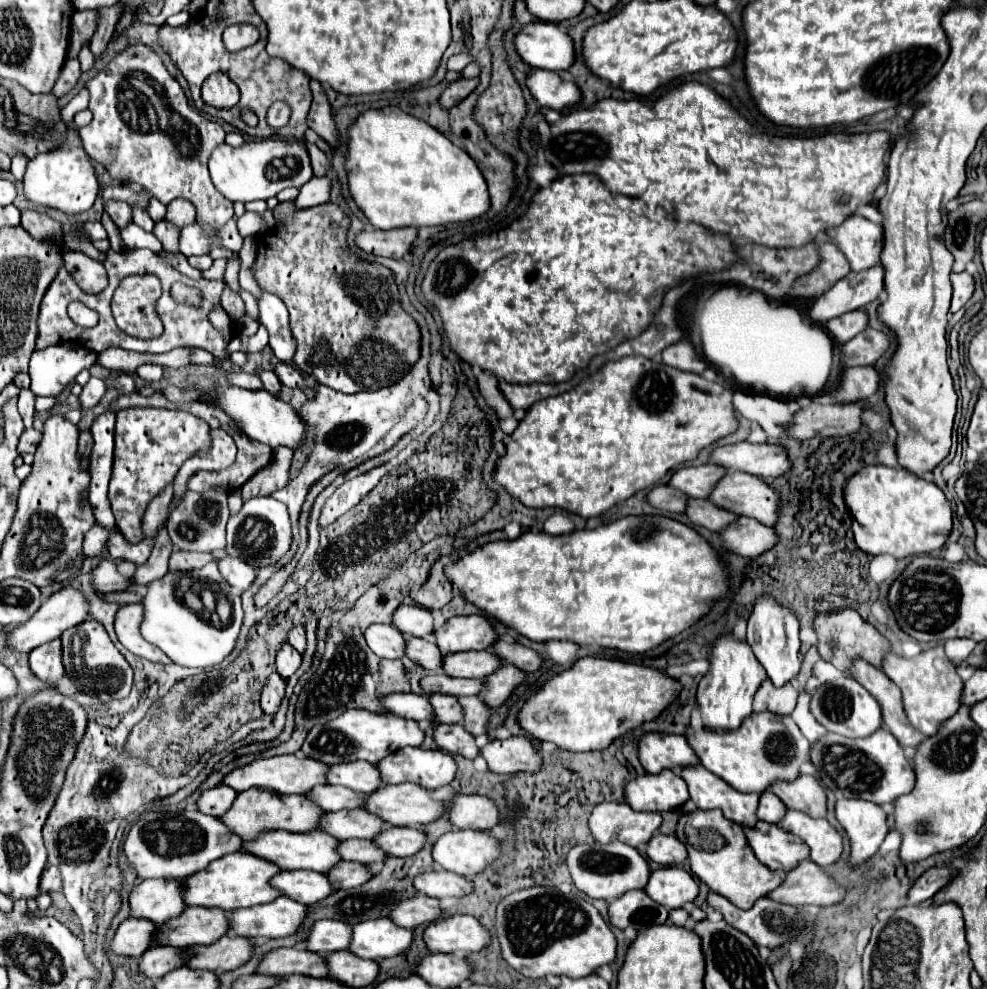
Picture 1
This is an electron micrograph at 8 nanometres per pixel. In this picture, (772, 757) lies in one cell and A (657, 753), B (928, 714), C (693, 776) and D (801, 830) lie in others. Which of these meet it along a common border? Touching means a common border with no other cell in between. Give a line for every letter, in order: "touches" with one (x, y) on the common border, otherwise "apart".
A: touches (692, 748)
B: apart
C: touches (726, 782)
D: apart

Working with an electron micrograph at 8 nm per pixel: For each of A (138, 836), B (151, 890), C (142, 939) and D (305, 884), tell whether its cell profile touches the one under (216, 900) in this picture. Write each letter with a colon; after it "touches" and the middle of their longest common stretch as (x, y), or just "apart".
A: touches (209, 863)
B: touches (182, 894)
C: apart
D: touches (273, 885)

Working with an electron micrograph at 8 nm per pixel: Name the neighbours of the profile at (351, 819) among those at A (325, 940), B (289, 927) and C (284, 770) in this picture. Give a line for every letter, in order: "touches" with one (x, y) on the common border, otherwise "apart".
A: apart
B: apart
C: apart

